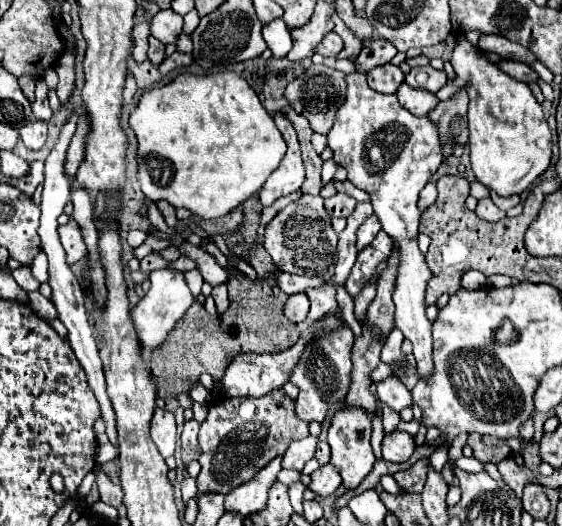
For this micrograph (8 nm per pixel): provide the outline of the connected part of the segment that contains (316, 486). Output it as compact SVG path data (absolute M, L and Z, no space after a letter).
M325 464L317 472L311 474L311 486L309 488L313 492L317 492L319 496L333 494L339 486L341 486L341 474L337 472L337 468L333 468L333 464Z

